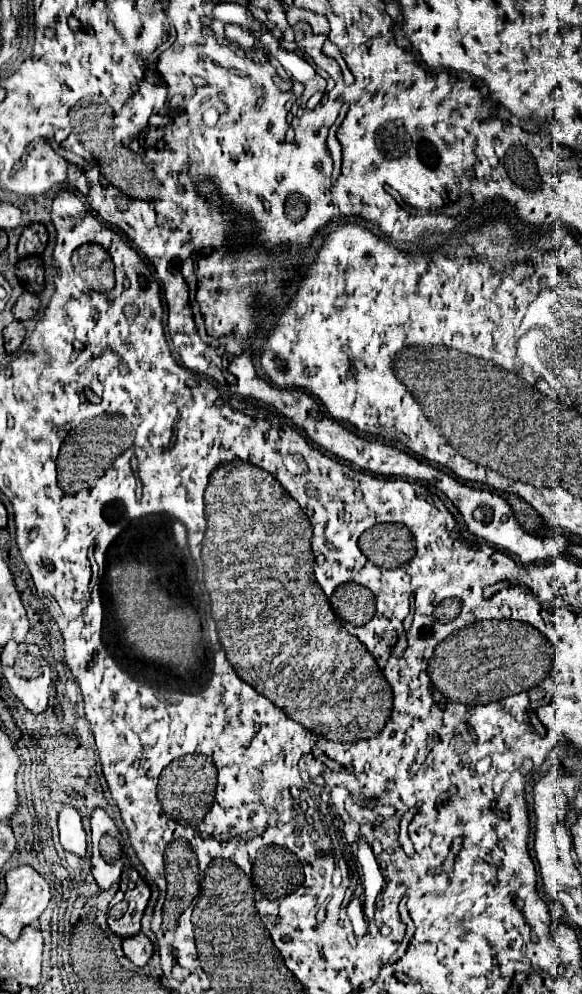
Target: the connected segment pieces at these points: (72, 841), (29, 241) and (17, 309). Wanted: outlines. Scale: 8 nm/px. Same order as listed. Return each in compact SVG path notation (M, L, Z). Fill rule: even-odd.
M65 804L59 812L59 840L65 850L77 856L85 856L87 842L85 842L85 830L81 826L81 816L69 804Z
M33 222L29 224L21 238L19 238L19 246L17 246L17 254L19 256L29 256L29 254L41 254L47 246L47 230L43 224Z
M23 292L13 306L13 316L15 320L25 322L25 320L31 320L37 314L37 310L39 310L39 298L33 296L31 292Z

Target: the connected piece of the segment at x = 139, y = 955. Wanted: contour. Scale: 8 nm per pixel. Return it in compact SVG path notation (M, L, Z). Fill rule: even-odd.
M139 932L123 940L123 952L135 966L145 966L153 954L153 944L143 932Z

